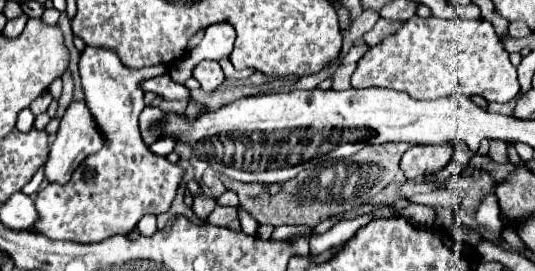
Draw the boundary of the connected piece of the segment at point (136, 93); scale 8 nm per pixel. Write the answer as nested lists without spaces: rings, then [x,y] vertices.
[[[86,47],[80,57],[80,77],[82,77],[82,91],[84,101],[102,129],[100,135],[104,137],[104,147],[82,161],[82,165],[74,171],[72,179],[66,185],[48,185],[36,197],[36,209],[40,219],[34,225],[36,233],[42,233],[50,239],[60,241],[76,241],[76,243],[100,243],[112,235],[128,235],[136,229],[138,221],[144,215],[160,215],[166,213],[176,197],[176,191],[182,183],[184,169],[176,163],[170,163],[166,157],[154,155],[140,137],[138,131],[138,115],[146,107],[144,105],[144,91],[138,87],[144,79],[158,77],[168,73],[168,65],[154,65],[144,69],[128,69],[120,63],[118,55],[110,49],[96,49]]]

